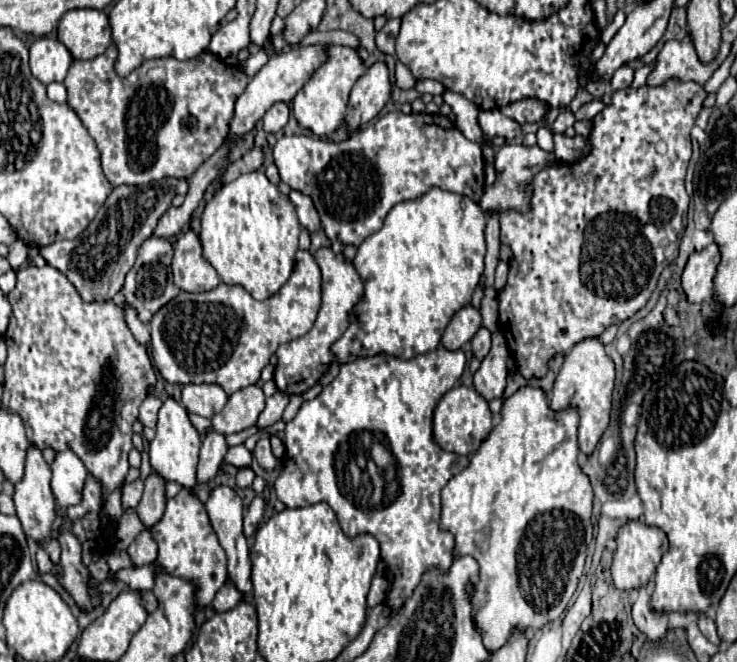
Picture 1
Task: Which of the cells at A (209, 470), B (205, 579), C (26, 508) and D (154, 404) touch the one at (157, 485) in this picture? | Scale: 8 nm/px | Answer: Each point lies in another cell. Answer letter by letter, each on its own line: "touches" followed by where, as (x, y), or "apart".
A: apart
B: touches (161, 517)
C: apart
D: apart

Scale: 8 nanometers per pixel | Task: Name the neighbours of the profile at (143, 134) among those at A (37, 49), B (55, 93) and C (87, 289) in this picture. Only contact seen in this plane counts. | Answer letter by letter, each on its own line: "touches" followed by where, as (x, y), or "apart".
A: touches (67, 70)
B: touches (66, 90)
C: touches (150, 182)

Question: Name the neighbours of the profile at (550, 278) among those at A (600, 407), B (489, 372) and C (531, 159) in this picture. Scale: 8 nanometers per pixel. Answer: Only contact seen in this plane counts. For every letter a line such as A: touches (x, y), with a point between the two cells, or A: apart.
A: touches (579, 341)
B: touches (505, 342)
C: touches (531, 195)

